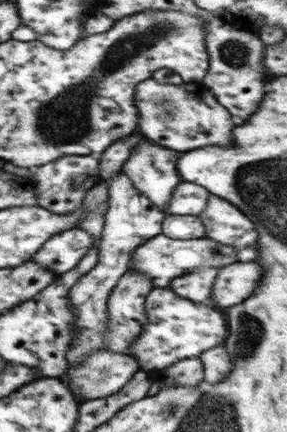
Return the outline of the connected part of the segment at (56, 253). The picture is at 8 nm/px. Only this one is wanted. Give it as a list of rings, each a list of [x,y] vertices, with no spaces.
[[[78,227],[67,229],[44,243],[34,255],[34,261],[60,275],[74,269],[93,245],[95,241],[90,232]]]

